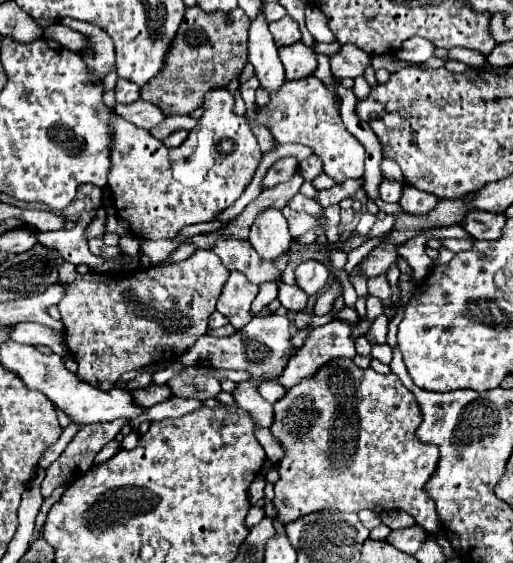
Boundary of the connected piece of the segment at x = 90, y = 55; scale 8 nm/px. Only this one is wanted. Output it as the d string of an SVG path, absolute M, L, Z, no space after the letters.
M64 18L62 24L80 32L82 36L86 36L88 44L78 54L86 62L88 70L96 72L94 78L98 78L98 82L116 70L116 66L114 66L116 64L114 42L112 42L112 38L108 38L108 34L104 34L104 30L100 30L98 26L90 26L88 22L76 22L72 18Z

